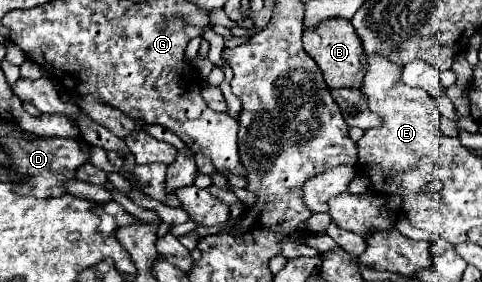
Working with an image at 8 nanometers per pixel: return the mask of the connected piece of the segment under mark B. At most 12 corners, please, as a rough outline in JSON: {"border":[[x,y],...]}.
{"border":[[347,19],[303,33],[331,89],[361,89],[367,59]]}

